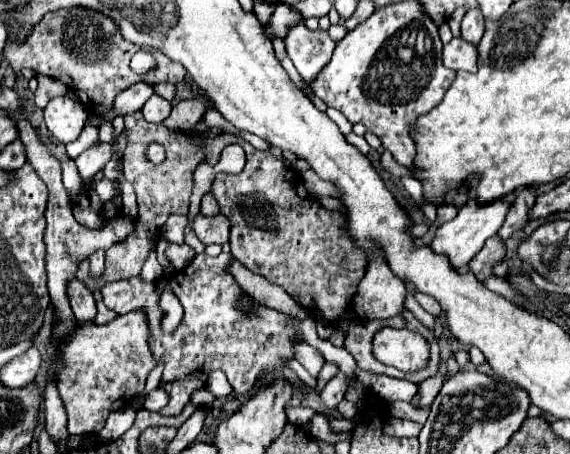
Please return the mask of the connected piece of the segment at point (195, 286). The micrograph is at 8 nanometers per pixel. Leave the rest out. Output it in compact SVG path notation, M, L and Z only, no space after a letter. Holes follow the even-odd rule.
M200 253L174 277L162 277L156 283L144 283L140 281L140 277L124 279L124 281L108 283L100 291L104 305L112 311L118 313L138 311L138 309L146 311L148 325L152 327L152 351L156 355L156 361L164 359L164 373L162 373L160 387L166 393L170 393L170 403L160 411L162 415L178 415L182 407L190 401L190 393L204 387L208 373L214 369L222 369L226 373L236 393L248 393L258 379L266 379L266 381L274 379L276 373L284 367L280 359L294 357L296 347L302 343L318 349L324 355L324 359L334 361L350 381L352 379L360 381L386 403L410 401L414 397L414 393L418 391L416 383L394 379L388 375L376 375L370 371L364 373L358 367L356 359L344 347L334 347L330 341L326 343L324 339L318 337L314 319L300 321L292 315L280 313L260 303L256 303L254 311L246 315L240 309L244 289L228 271L230 265L232 265L230 253L220 253L218 257ZM164 285L168 285L176 293L176 297L184 307L184 319L174 333L164 333L160 329L162 311L158 307L158 297Z

